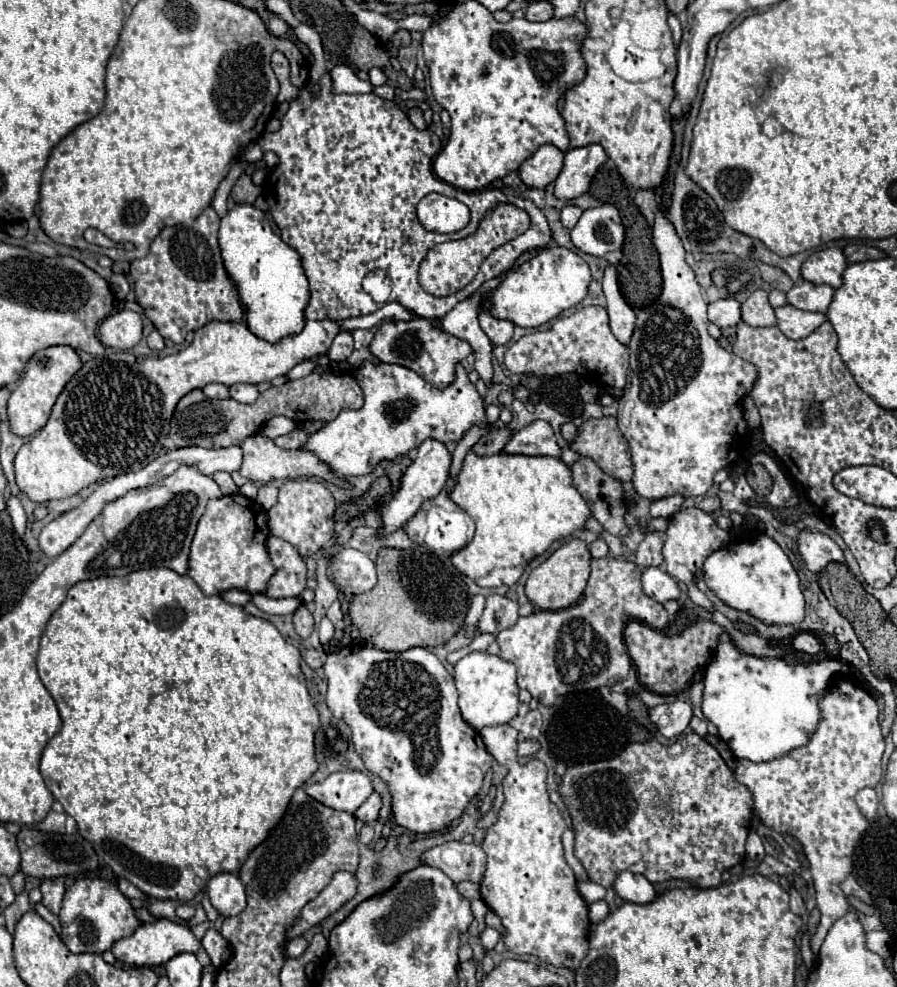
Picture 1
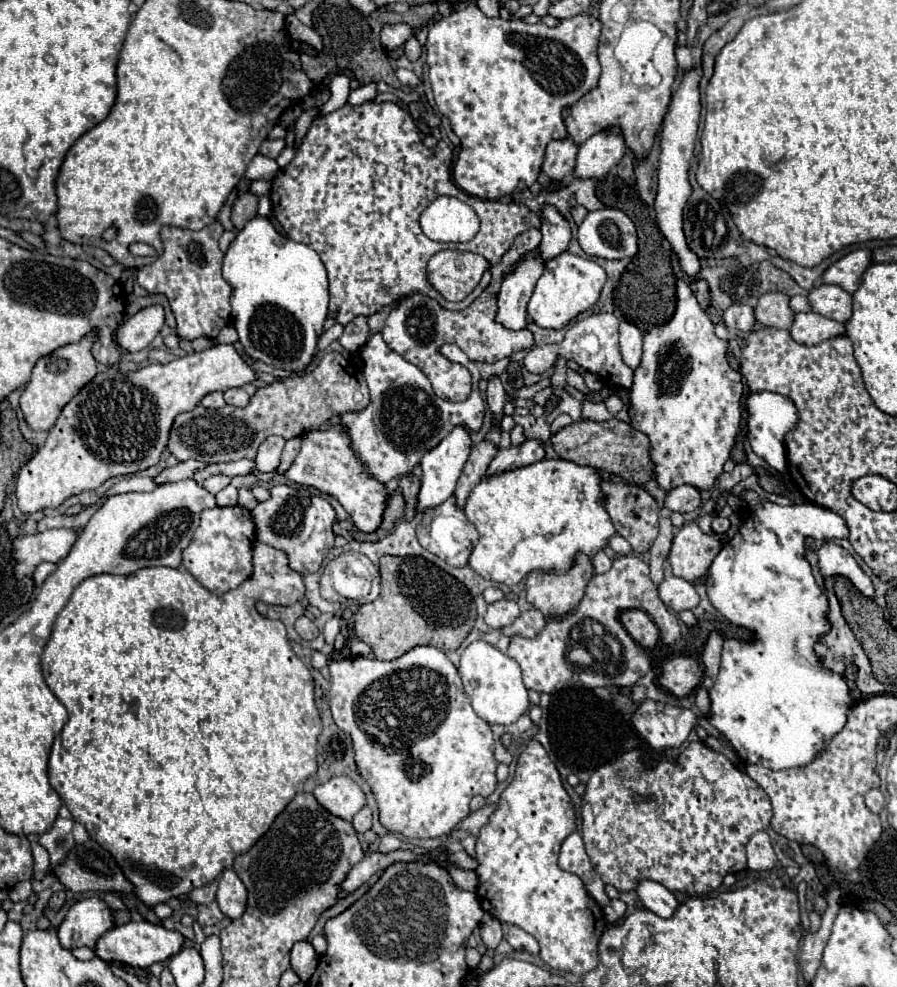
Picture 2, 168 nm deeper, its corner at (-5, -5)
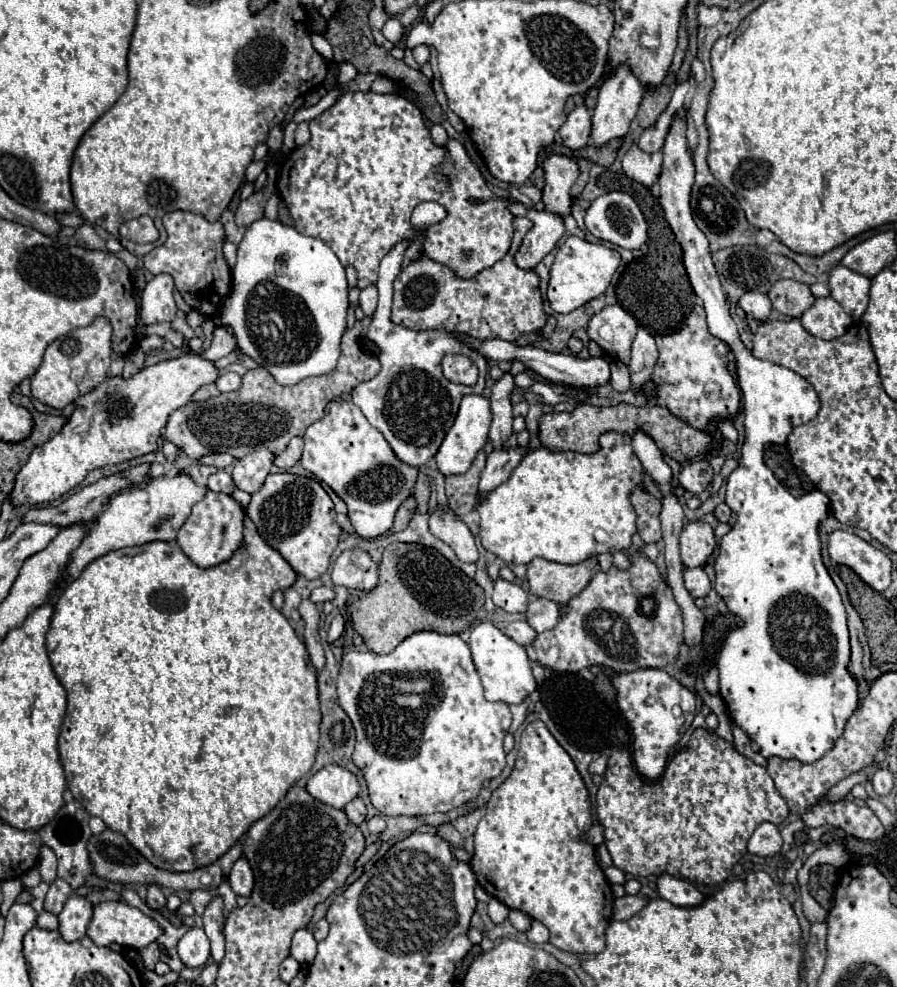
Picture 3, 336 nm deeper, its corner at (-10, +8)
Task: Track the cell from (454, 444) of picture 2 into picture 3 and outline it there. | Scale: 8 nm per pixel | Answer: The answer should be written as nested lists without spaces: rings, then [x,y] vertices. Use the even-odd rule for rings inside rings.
[[[468,395],[464,397],[464,401],[460,403],[460,411],[456,415],[454,425],[450,427],[450,431],[446,433],[438,453],[434,455],[438,471],[442,477],[450,477],[450,475],[462,475],[468,471],[470,463],[474,461],[476,453],[484,447],[486,439],[488,439],[488,429],[490,429],[490,403],[484,395]]]

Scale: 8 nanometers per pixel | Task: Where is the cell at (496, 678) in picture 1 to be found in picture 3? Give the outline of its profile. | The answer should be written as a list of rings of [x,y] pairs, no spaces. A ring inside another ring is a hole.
[[[478,623],[470,629],[470,651],[476,665],[476,671],[482,679],[484,697],[488,701],[504,701],[508,705],[520,705],[530,693],[536,689],[536,681],[532,677],[530,661],[526,657],[526,651],[522,645],[506,637],[500,629],[496,629],[492,623]]]

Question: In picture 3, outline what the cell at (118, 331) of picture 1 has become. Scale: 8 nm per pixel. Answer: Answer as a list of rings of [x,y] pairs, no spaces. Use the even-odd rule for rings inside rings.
[[[166,273],[156,275],[152,281],[148,281],[140,299],[140,319],[144,325],[174,319],[176,303],[172,291],[174,291],[174,281]]]

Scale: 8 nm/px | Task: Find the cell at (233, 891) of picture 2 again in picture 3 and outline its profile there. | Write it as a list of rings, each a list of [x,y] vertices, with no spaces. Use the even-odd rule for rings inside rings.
[[[240,857],[234,863],[234,867],[232,867],[230,875],[228,875],[228,881],[230,881],[230,887],[232,887],[232,891],[236,895],[250,897],[252,885],[254,885],[254,877],[252,877],[252,869],[250,869],[250,865],[248,865],[248,861],[244,857]]]

